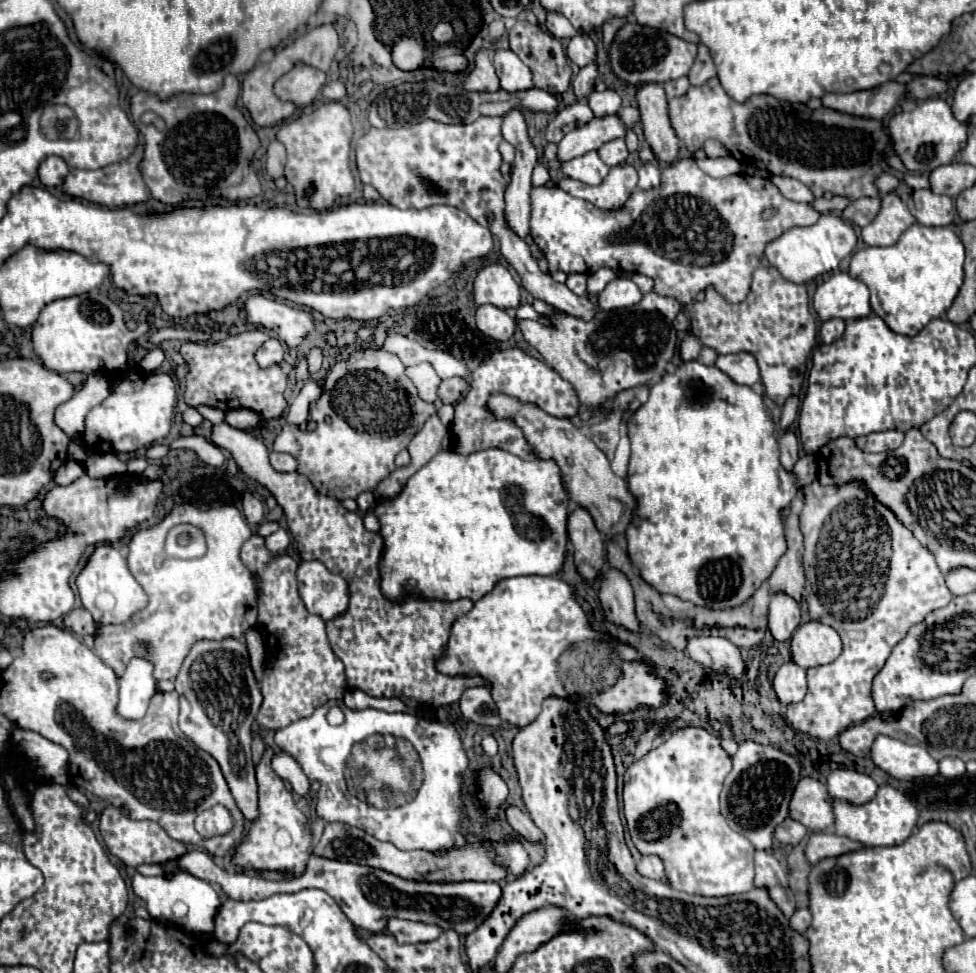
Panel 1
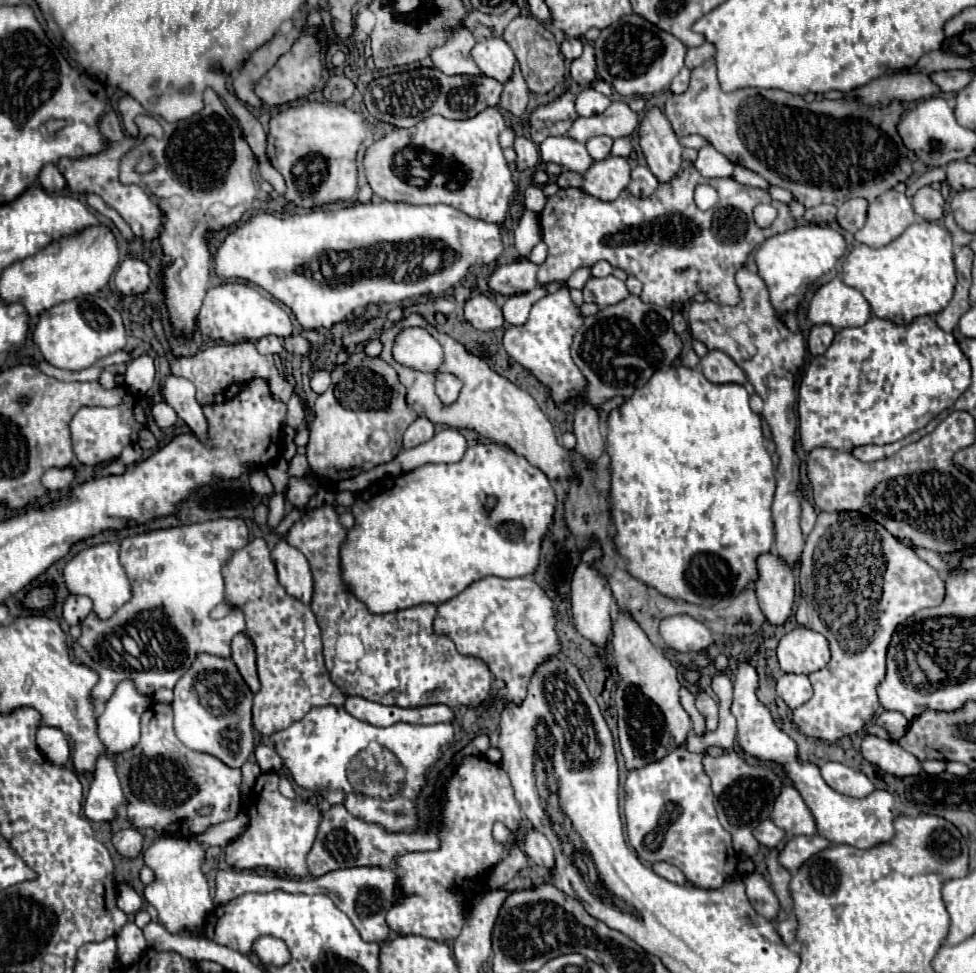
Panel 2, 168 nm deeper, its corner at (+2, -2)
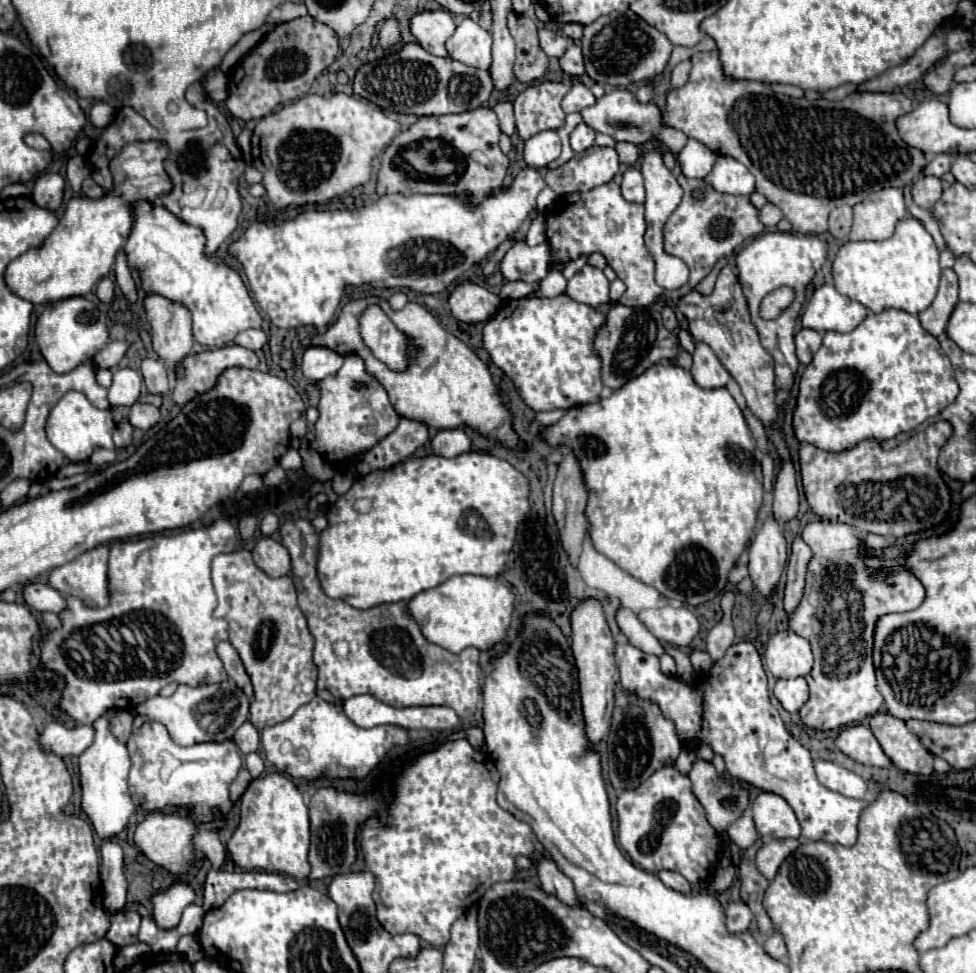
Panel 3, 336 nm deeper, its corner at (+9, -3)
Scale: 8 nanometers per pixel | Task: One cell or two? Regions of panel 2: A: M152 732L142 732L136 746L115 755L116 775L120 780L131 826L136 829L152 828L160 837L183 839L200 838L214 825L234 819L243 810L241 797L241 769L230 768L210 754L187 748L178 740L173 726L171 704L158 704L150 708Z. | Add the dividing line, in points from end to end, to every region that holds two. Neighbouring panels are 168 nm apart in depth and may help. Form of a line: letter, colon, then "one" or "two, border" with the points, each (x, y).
A: one

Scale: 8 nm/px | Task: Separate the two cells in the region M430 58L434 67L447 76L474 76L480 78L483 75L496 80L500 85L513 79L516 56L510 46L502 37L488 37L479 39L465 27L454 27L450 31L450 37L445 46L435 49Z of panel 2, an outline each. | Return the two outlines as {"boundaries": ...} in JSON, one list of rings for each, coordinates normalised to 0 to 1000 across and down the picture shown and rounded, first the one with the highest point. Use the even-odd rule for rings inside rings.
{"boundaries":[[[[465,28],[456,47],[443,53],[441,60],[445,69],[458,78],[494,79],[494,73],[485,60],[485,49],[490,40],[476,28]]],[[[514,38],[490,40],[485,49],[485,60],[494,77],[508,82],[512,87],[526,81],[529,58]]]]}

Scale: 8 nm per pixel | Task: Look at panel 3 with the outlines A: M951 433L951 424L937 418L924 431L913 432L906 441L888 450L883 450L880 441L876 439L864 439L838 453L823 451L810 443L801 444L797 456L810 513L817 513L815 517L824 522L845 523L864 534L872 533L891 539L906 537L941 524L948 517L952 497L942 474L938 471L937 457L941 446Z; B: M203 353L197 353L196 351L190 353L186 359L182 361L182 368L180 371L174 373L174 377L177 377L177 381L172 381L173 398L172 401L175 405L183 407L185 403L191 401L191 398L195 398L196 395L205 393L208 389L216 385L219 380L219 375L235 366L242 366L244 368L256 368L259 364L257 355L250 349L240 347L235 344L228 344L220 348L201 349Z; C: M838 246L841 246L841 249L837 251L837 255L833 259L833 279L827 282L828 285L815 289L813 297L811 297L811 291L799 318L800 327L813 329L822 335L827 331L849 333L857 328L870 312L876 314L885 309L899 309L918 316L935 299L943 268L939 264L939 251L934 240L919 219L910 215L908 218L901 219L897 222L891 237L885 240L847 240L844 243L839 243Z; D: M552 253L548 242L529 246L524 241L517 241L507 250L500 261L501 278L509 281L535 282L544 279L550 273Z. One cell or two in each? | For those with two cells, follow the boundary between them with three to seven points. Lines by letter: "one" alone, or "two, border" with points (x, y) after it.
A: one
B: one
C: two, border (829, 282), (842, 294), (859, 302), (869, 312)
D: one

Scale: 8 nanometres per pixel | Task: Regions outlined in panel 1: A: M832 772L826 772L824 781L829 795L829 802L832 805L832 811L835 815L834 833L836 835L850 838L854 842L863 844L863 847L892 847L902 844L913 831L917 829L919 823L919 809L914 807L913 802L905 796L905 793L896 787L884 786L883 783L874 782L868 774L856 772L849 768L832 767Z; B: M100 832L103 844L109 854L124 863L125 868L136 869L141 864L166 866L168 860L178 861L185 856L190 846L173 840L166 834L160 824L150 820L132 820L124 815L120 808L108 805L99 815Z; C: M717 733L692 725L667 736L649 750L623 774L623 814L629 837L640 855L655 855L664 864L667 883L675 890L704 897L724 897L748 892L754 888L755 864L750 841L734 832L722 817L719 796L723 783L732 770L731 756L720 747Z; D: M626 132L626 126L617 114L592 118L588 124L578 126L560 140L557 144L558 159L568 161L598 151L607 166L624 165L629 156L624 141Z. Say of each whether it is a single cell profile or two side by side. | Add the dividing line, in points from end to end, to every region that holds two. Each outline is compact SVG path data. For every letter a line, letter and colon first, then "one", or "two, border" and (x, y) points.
A: two, border (880, 783), (875, 794), (863, 803), (852, 803), (843, 799), (829, 797)
B: one
C: one
D: two, border (623, 138), (615, 137), (606, 141), (598, 150)

